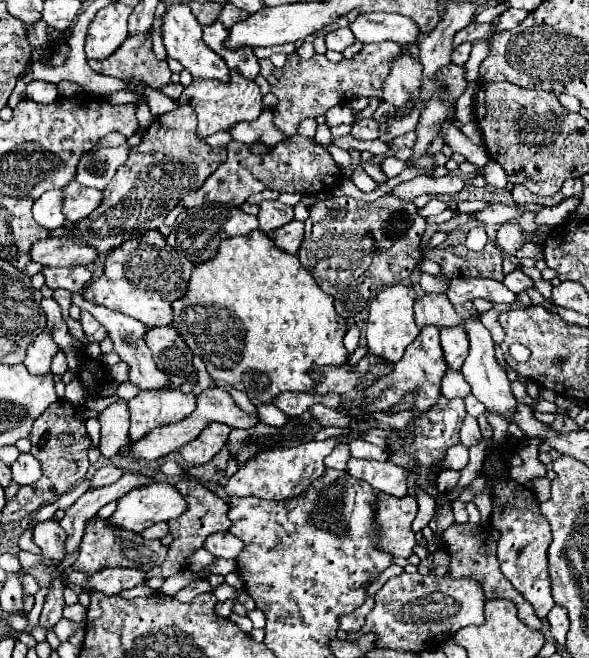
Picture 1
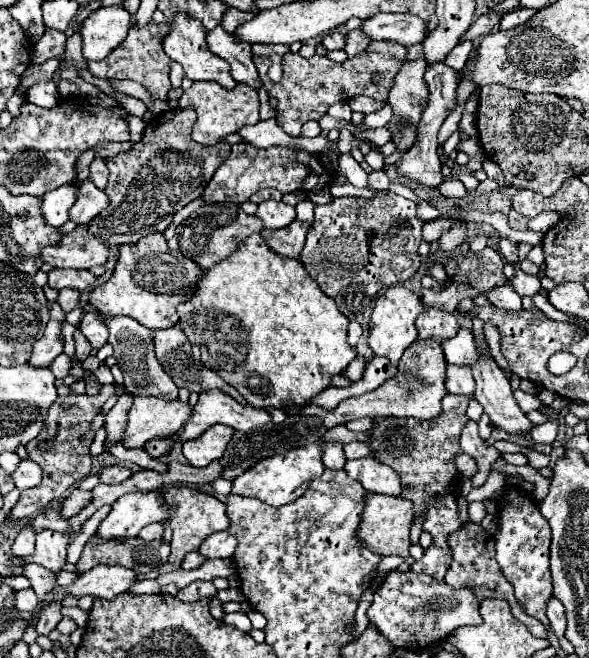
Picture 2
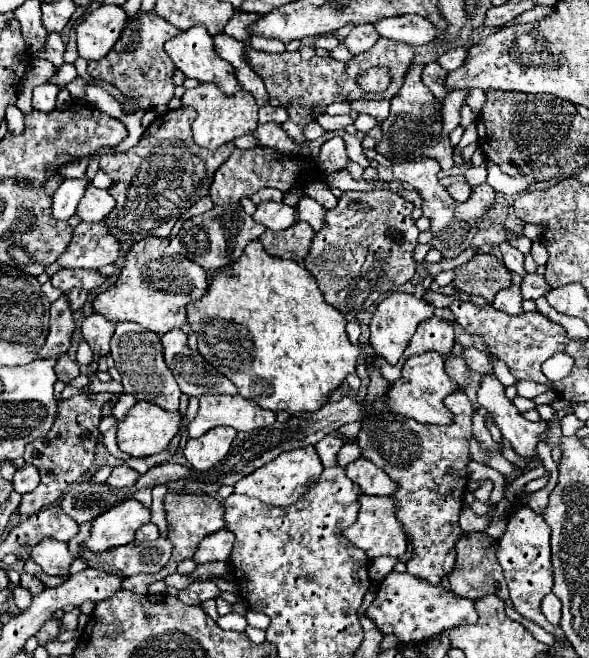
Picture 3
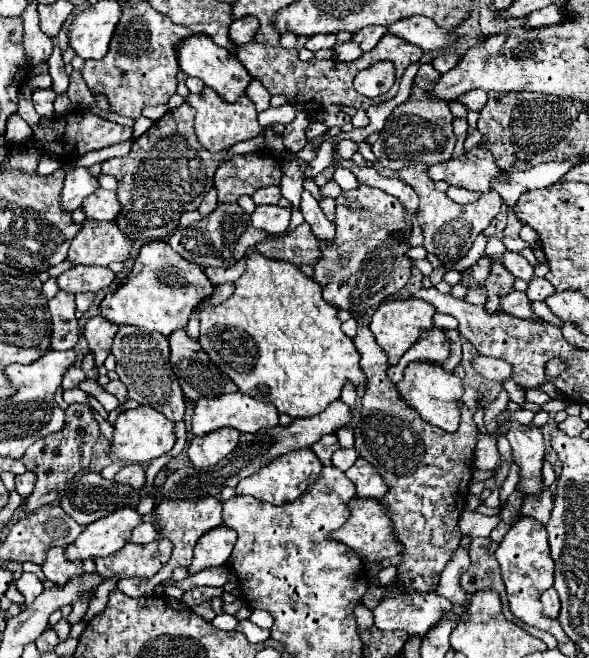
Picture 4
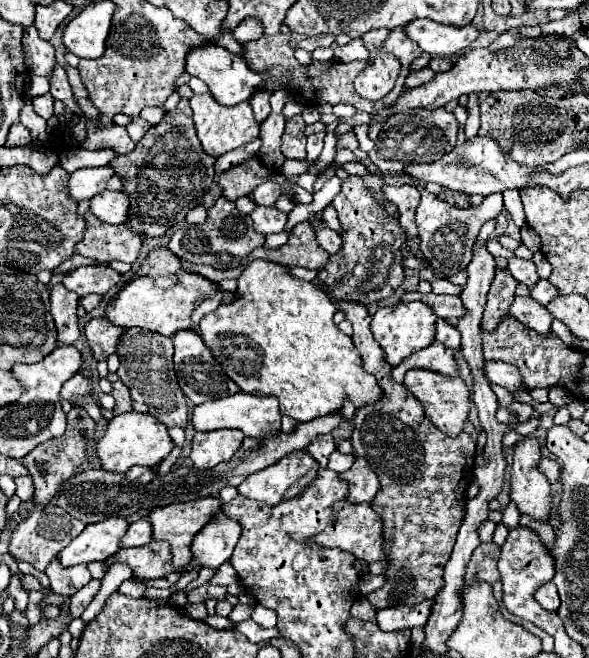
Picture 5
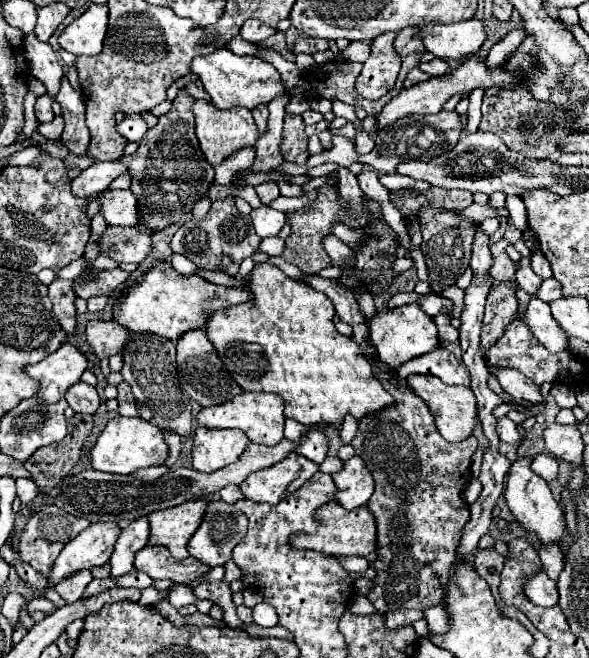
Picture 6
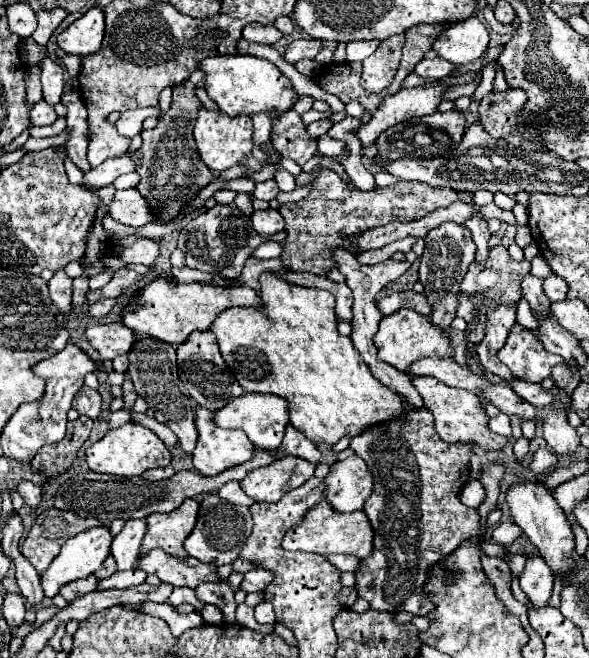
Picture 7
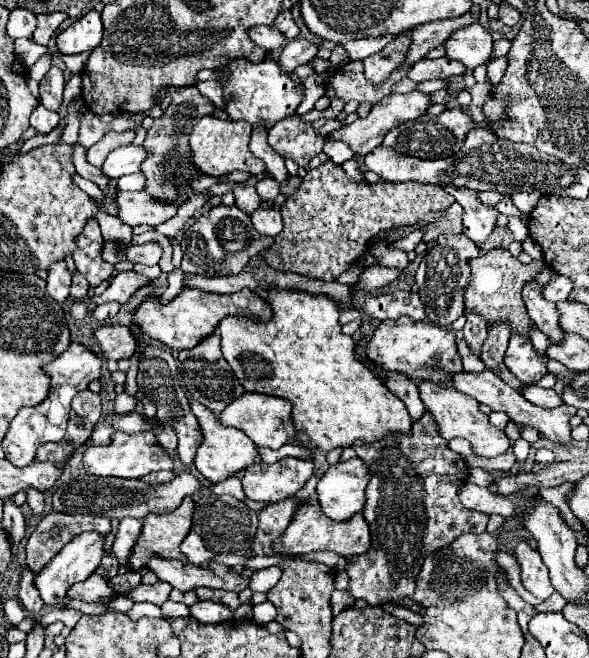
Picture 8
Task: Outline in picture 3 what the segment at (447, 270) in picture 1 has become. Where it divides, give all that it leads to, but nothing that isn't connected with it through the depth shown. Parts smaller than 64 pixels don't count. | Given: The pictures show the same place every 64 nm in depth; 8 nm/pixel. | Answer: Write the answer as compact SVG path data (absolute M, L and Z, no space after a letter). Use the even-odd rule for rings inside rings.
M478 254L472 262L454 270L454 286L466 294L478 294L486 298L486 304L492 304L496 292L512 286L510 272L494 254Z

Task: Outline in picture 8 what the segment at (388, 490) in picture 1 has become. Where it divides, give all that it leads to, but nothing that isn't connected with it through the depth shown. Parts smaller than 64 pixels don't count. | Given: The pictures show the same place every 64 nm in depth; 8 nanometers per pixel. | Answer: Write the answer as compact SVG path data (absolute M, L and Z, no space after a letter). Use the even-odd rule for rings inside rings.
M358 458L330 466L316 486L316 498L322 512L336 522L346 522L354 514L362 512L370 480L368 474L366 464Z

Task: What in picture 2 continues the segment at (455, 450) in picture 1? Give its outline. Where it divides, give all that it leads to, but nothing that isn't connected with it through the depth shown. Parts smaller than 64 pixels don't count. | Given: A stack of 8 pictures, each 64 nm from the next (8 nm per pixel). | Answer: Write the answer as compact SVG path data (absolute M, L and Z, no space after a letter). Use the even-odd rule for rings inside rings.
M462 454L462 456L458 456L456 458L456 466L458 466L458 470L464 474L464 476L474 476L476 472L478 472L478 466L476 466L476 462L468 456L468 454Z

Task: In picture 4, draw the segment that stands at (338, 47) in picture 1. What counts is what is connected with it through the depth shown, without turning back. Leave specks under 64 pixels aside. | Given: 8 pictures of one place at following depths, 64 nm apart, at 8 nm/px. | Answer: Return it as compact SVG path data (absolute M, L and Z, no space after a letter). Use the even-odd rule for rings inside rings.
M316 34L316 36L312 36L304 46L306 46L308 50L316 52L316 50L320 50L320 48L332 48L334 44L336 44L336 36L334 36L334 34Z

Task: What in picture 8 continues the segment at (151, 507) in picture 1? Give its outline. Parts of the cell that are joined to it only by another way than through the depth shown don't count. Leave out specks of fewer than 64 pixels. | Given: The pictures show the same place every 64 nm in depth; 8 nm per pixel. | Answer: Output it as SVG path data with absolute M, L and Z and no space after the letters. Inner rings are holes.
M84 532L80 536L76 536L72 542L68 542L48 564L46 568L42 568L36 576L34 576L34 586L38 588L38 594L42 598L44 604L50 604L50 606L60 606L62 600L66 598L66 592L70 590L72 584L76 582L82 582L86 580L94 570L96 566L100 564L102 556L104 556L104 538L96 532Z

